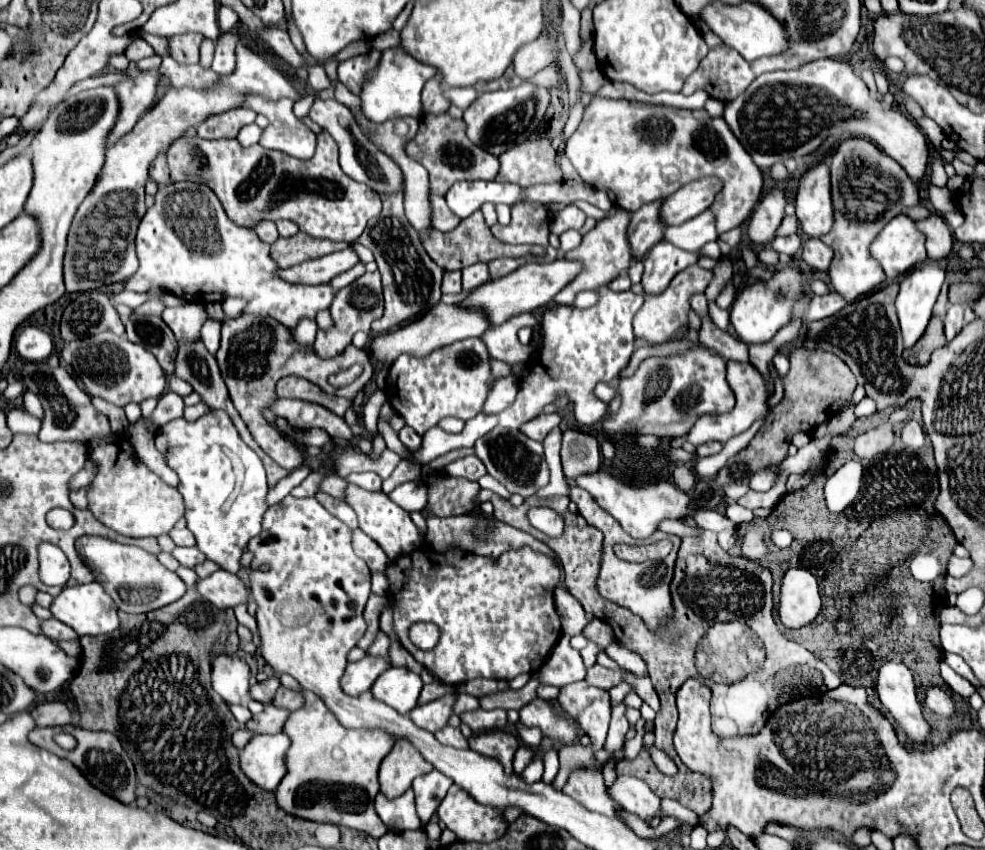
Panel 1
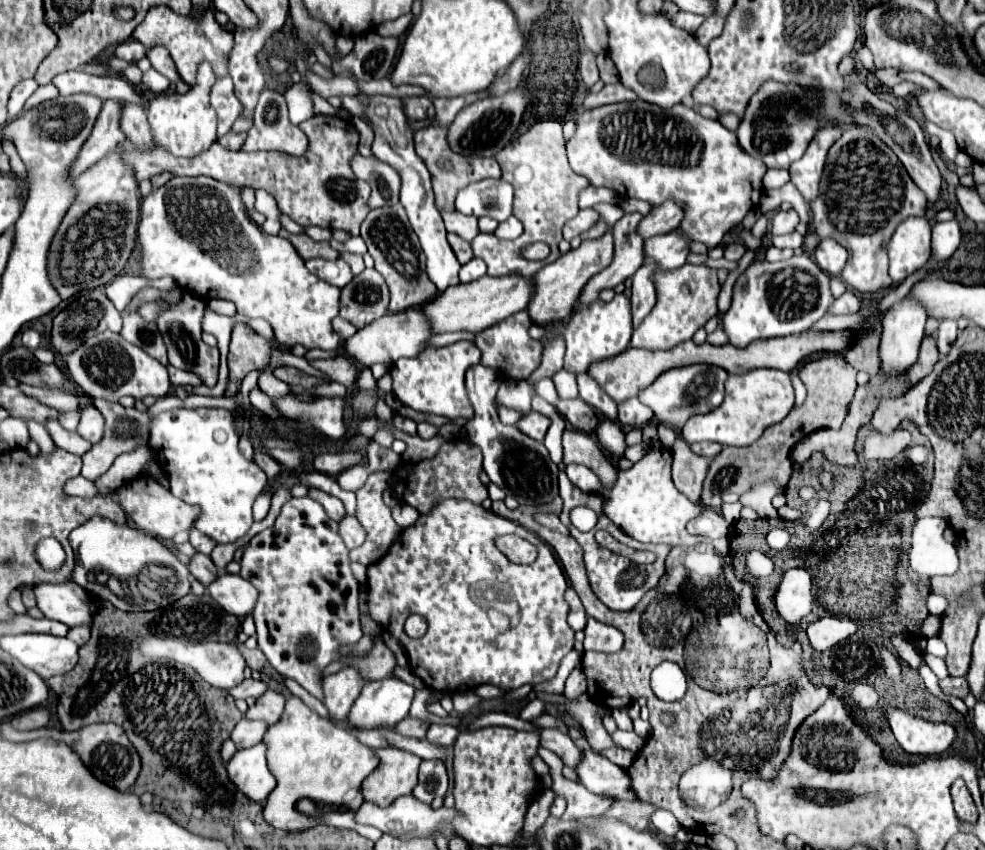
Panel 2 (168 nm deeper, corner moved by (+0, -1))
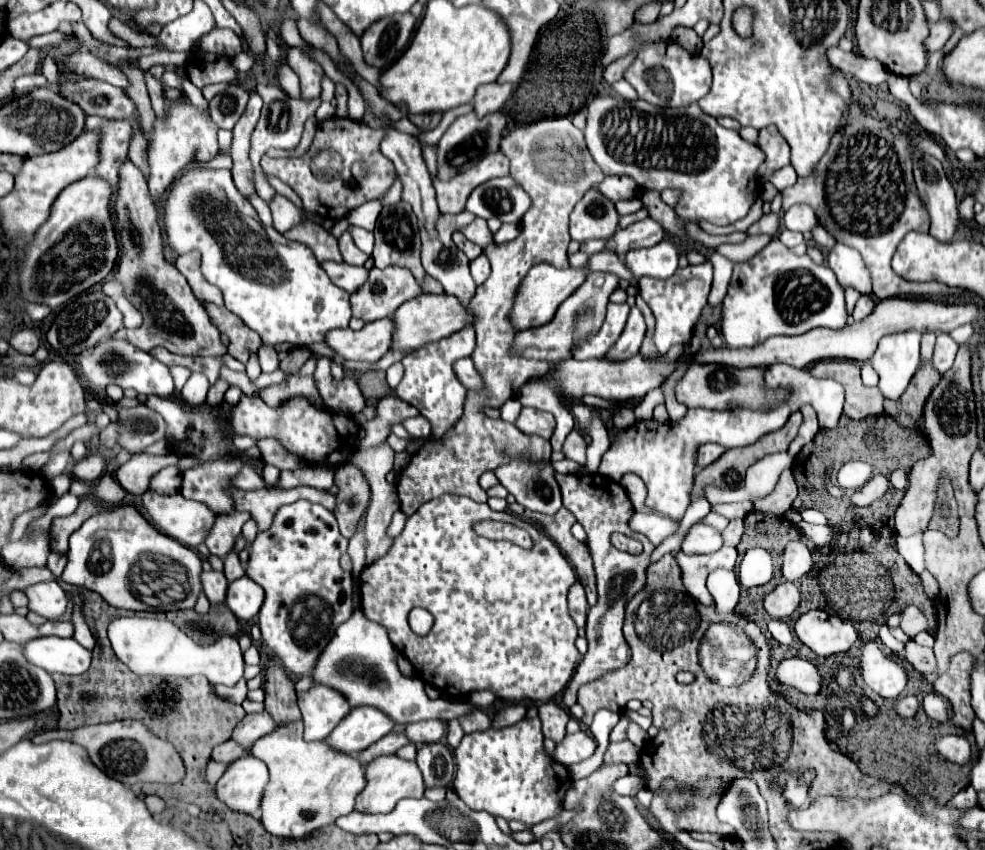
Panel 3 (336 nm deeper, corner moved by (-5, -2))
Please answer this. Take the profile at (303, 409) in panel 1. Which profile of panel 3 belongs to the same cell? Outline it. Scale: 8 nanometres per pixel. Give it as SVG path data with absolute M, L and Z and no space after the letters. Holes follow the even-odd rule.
M263 345L257 355L259 355L259 363L261 363L263 373L273 373L279 367L279 359L277 359L277 353L273 347Z

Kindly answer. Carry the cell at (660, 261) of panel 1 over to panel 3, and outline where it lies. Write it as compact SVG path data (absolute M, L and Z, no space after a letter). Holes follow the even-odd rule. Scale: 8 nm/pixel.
M635 305L635 307L631 307L629 321L627 321L627 327L625 327L623 335L619 337L615 347L607 353L607 357L609 359L629 359L631 355L639 353L643 337L645 337L645 331L647 331L645 317L643 317L641 309Z

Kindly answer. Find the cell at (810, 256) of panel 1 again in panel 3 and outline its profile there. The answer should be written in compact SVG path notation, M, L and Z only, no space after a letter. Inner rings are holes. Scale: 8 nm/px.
M835 243L835 247L827 255L827 265L833 269L833 273L837 275L837 281L843 287L851 285L859 289L863 295L871 293L871 277L859 251L843 243Z

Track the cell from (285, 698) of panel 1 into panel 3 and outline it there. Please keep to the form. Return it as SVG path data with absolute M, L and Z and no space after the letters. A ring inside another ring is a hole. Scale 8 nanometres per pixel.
M263 709L261 713L245 715L245 719L235 727L233 739L237 743L241 743L243 747L251 747L259 737L263 737L275 729L277 729L277 723L271 719L271 715L267 715L267 709Z

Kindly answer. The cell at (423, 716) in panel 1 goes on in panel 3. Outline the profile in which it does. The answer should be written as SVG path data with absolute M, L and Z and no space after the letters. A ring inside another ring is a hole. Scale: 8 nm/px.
M401 731L401 733L389 733L389 735L385 735L383 739L379 739L377 743L373 743L371 747L367 747L365 751L361 751L357 757L359 757L359 761L363 763L363 765L367 765L371 759L375 759L375 757L379 757L379 755L387 755L387 753L395 753L399 747L403 747L403 745L407 745L407 743L411 743L409 739L407 739L407 735Z

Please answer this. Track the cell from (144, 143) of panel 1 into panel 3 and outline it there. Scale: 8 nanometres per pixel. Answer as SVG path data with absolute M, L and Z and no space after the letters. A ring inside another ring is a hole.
M95 173L63 189L51 207L51 217L37 229L23 251L19 277L25 301L45 303L55 309L101 283L113 271L119 257L119 241L111 223L111 195L113 187Z

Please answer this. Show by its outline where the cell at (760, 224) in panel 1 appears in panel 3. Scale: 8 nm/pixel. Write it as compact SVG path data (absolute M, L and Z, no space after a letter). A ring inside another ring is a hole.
M793 205L787 213L784 213L783 223L789 231L805 233L805 231L811 231L819 221L809 205Z

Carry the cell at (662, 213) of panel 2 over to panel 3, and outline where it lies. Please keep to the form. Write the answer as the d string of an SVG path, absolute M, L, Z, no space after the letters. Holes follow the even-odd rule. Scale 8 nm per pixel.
M647 217L635 225L629 225L627 229L615 231L615 235L607 241L607 249L615 251L619 257L623 257L627 251L639 249L639 247L651 247L651 245L659 243L663 237L667 237L663 225L657 223L655 219Z

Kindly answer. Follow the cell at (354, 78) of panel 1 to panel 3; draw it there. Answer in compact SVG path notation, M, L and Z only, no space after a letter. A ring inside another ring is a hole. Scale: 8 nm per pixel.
M411 13L383 17L375 21L363 35L363 57L365 63L377 67L379 71L387 71L409 45L415 29L415 17ZM397 27L397 31L393 31Z

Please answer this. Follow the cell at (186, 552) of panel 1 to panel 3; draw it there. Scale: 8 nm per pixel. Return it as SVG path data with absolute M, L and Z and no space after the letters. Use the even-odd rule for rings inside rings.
M203 571L201 573L201 583L203 583L203 591L205 591L205 595L211 603L225 601L227 579L225 579L223 571Z

